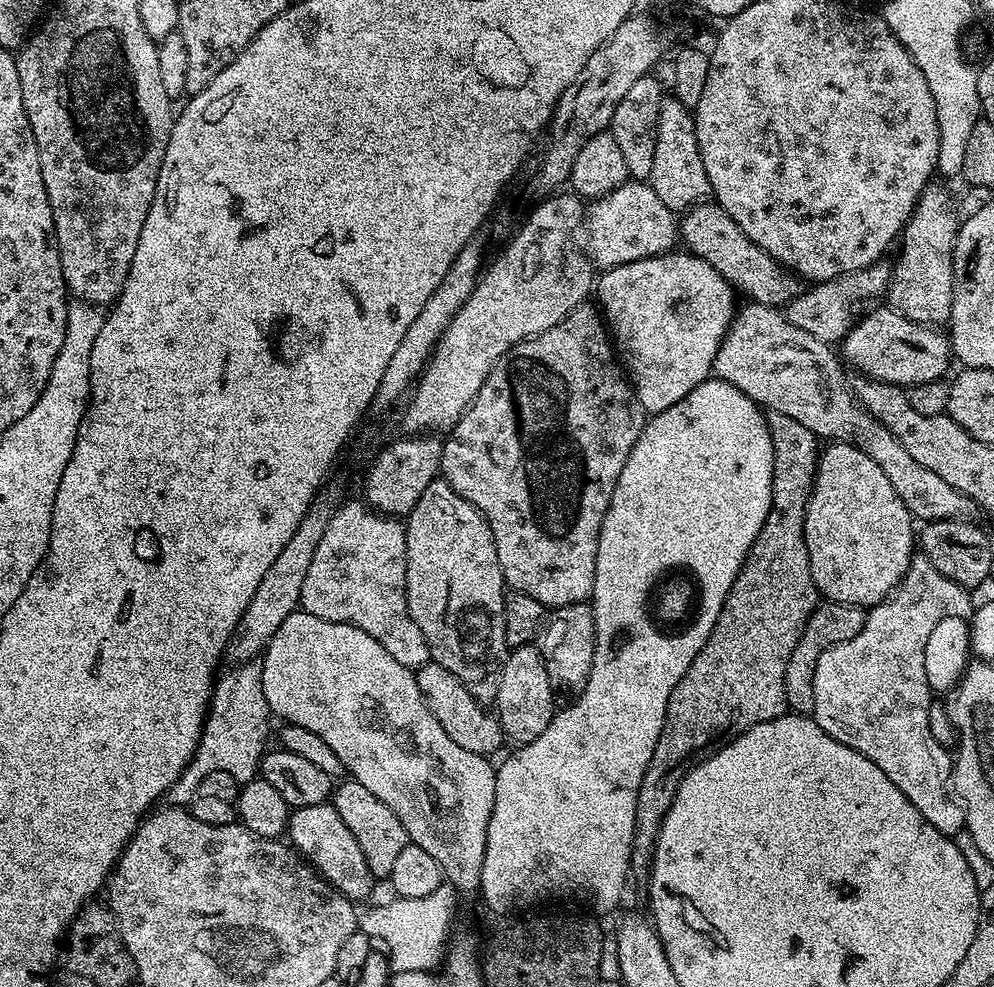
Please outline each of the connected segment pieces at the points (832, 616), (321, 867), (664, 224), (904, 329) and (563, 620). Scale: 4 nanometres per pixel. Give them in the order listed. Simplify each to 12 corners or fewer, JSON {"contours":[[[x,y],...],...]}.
{"contours":[[[817,603],[786,662],[786,702],[812,716],[814,670],[862,630],[858,604]],[[331,803],[295,809],[291,847],[343,896],[374,877]],[[629,179],[587,205],[603,270],[673,251],[678,220]],[[892,307],[865,311],[842,341],[867,379],[911,386],[954,360],[939,327]],[[591,603],[547,617],[538,637],[546,674],[572,698],[590,678]]]}

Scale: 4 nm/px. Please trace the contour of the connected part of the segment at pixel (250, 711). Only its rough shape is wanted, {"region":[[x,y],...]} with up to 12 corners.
{"region":[[255,658],[215,681],[200,745],[166,793],[257,779],[274,714]]}

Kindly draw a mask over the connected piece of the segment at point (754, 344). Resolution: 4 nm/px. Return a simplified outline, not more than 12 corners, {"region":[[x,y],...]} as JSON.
{"region":[[779,307],[733,316],[712,363],[761,409],[855,444],[917,521],[972,520],[861,406],[833,345]]}

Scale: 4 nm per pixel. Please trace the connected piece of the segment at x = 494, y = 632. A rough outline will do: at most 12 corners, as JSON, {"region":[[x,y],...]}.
{"region":[[444,479],[406,518],[406,602],[478,703],[510,649],[486,518]]}

